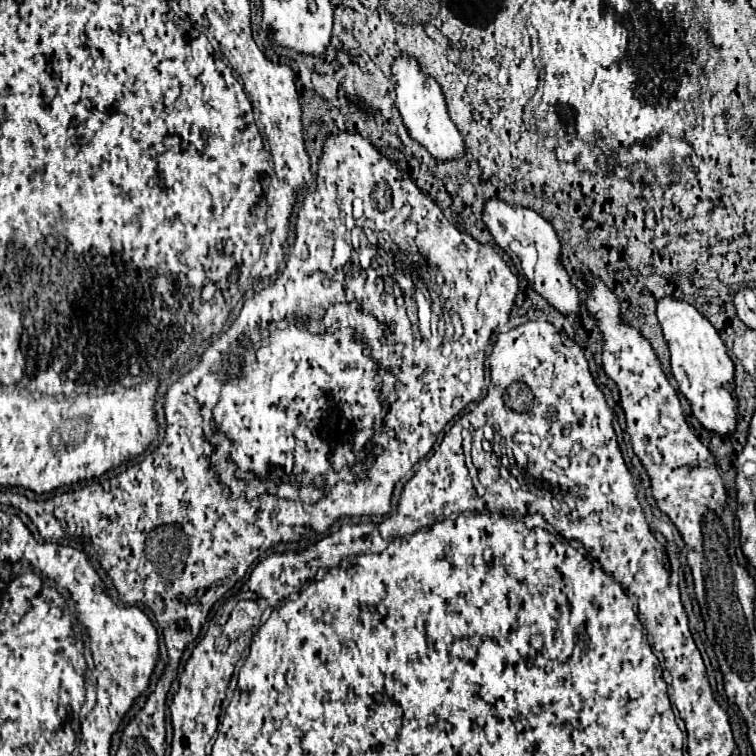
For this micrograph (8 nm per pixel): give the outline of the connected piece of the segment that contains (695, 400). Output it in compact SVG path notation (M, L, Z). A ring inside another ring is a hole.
M664 297L658 303L658 321L664 331L664 339L670 347L672 375L690 403L692 415L704 429L718 435L730 435L738 423L738 405L734 399L734 363L726 353L724 341L692 305Z

